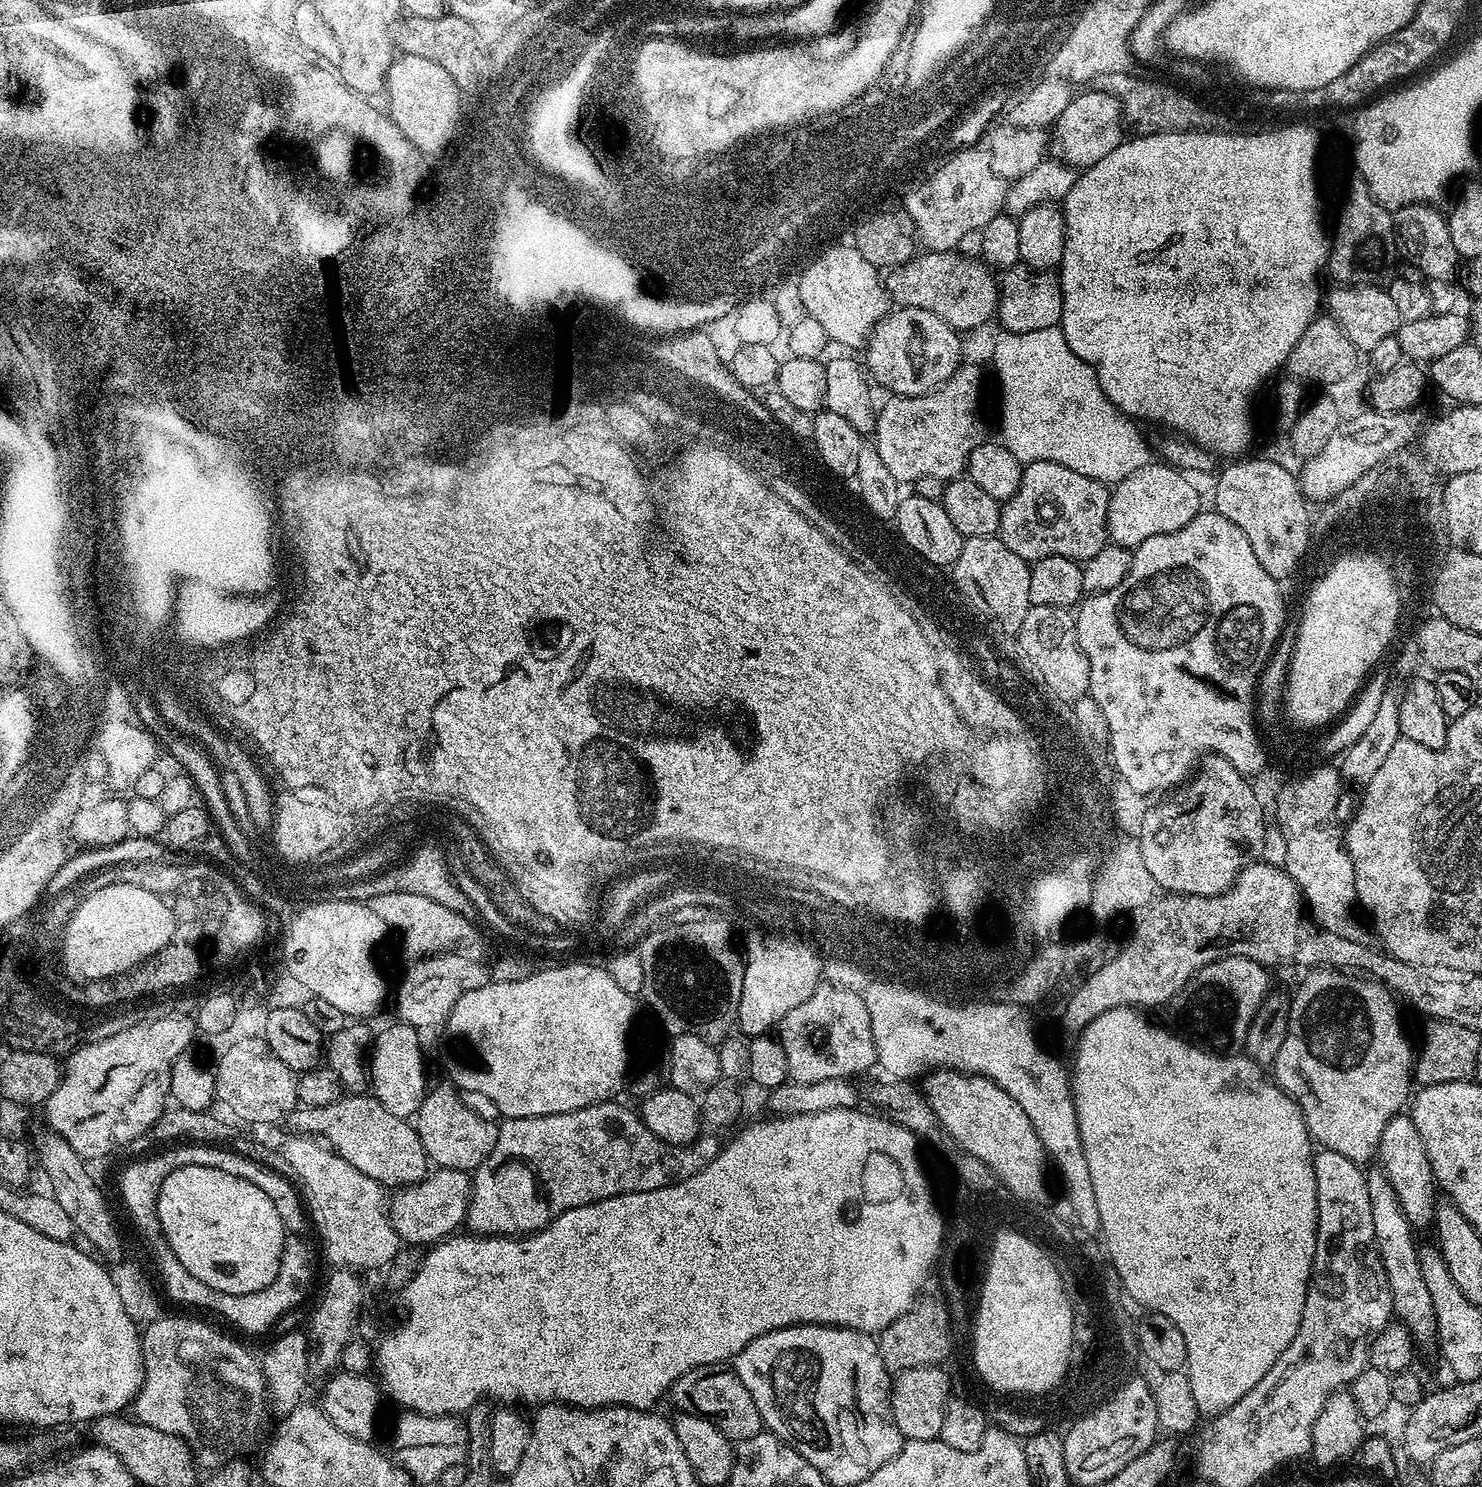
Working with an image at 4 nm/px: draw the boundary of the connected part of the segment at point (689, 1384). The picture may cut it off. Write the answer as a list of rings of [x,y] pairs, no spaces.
[[[697,1367],[689,1372],[682,1372],[670,1389],[671,1396],[680,1412],[693,1411],[698,1416],[704,1416],[710,1422],[714,1422],[714,1426],[718,1426],[718,1430],[722,1430],[722,1434],[726,1434],[733,1442],[742,1442],[746,1438],[761,1435],[762,1421],[758,1414],[758,1406],[754,1406],[750,1390],[742,1386],[731,1367]]]

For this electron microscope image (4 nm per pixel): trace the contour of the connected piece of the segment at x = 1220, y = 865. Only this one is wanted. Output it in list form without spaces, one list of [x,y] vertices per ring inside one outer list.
[[[1215,754],[1205,755],[1199,761],[1194,775],[1183,785],[1184,793],[1181,796],[1173,795],[1167,804],[1147,816],[1144,831],[1148,831],[1149,835],[1143,843],[1144,856],[1165,893],[1211,896],[1213,892],[1221,891],[1235,880],[1237,872],[1247,864],[1246,852],[1263,841],[1266,827],[1264,808],[1260,805],[1255,790],[1248,785],[1251,784],[1249,777],[1232,771],[1230,761]]]

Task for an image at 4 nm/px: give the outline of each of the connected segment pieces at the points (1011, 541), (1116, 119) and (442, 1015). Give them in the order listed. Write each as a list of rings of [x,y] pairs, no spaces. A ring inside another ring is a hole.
[[[1035,460],[1032,464],[1023,465],[1024,473],[1018,490],[1009,500],[1003,501],[1000,509],[1000,541],[1019,558],[1031,562],[1061,556],[1077,562],[1094,558],[1098,550],[1102,550],[1108,540],[1108,498],[1109,485],[1098,482],[1094,478],[1086,478],[1086,474],[1078,474],[1066,466],[1058,466],[1054,462]]]
[[[1084,90],[1069,99],[1066,110],[1054,123],[1056,141],[1051,141],[1057,157],[1075,170],[1083,170],[1094,166],[1094,162],[1102,162],[1110,150],[1114,150],[1125,139],[1125,125],[1122,123],[1121,101],[1115,96],[1097,90]]]
[[[453,950],[412,960],[396,988],[395,1019],[419,1030],[436,1028],[439,1024],[441,1027],[447,1021],[450,1010],[454,1010],[454,1002],[458,1002],[462,994],[470,994],[470,990],[478,990],[489,983],[490,972],[486,964],[484,968],[482,961],[464,954],[463,951]]]

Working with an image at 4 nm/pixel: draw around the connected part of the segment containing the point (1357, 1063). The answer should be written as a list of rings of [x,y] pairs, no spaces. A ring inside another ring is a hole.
[[[1325,967],[1311,969],[1305,976],[1308,977],[1297,986],[1296,993],[1292,996],[1292,1005],[1286,1008],[1288,1025],[1282,1046],[1279,1047],[1278,1054],[1270,1065],[1270,1072],[1283,1092],[1300,1107],[1300,1113],[1308,1127],[1308,1135],[1312,1137],[1313,1141],[1321,1149],[1337,1152],[1342,1154],[1342,1158],[1350,1158],[1355,1164],[1363,1165],[1364,1160],[1372,1160],[1377,1155],[1382,1130],[1403,1109],[1400,1108],[1403,1104],[1405,1107],[1406,1101],[1409,1099],[1408,1083],[1411,1085],[1414,1080],[1414,1044],[1413,1041],[1412,1044],[1408,1041],[1408,1036],[1404,1033],[1404,1024],[1400,1021],[1401,1005],[1398,1003],[1397,997],[1377,980],[1363,974],[1353,974],[1347,970]]]

